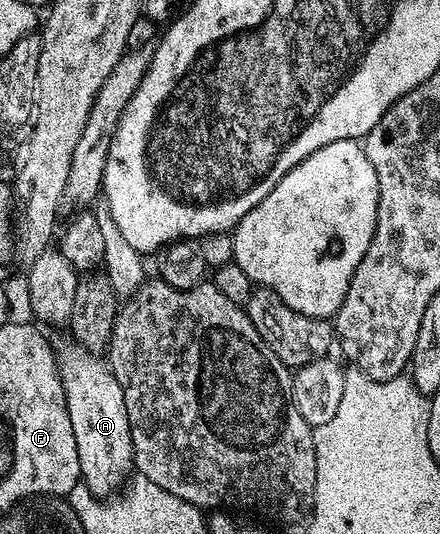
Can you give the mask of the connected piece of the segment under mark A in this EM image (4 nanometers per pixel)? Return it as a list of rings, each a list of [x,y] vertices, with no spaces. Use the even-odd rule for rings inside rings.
[[[63,334],[58,341],[53,341],[52,347],[64,386],[72,434],[76,438],[76,454],[80,454],[81,483],[96,498],[109,498],[129,481],[135,471],[124,390],[120,382],[116,382],[109,363],[79,344],[73,336]]]

